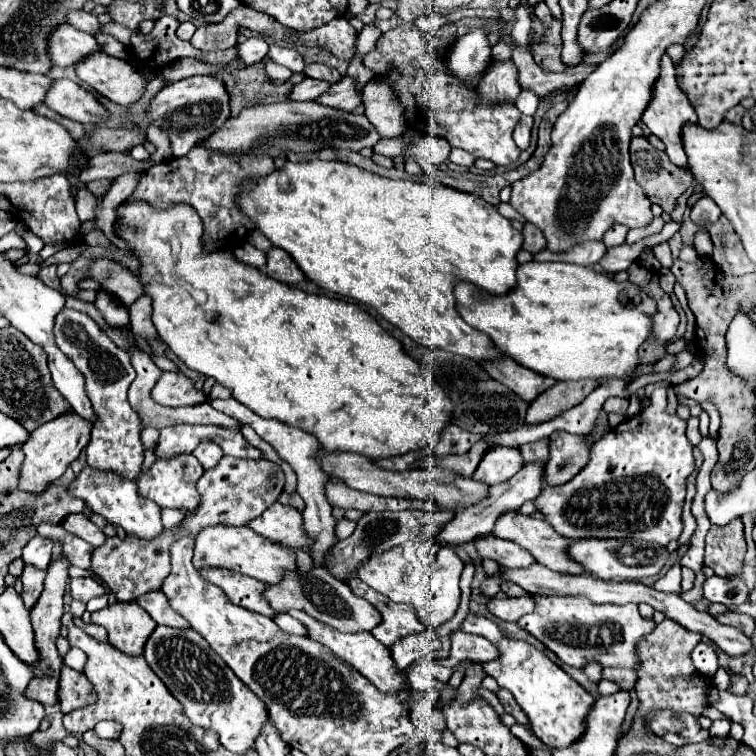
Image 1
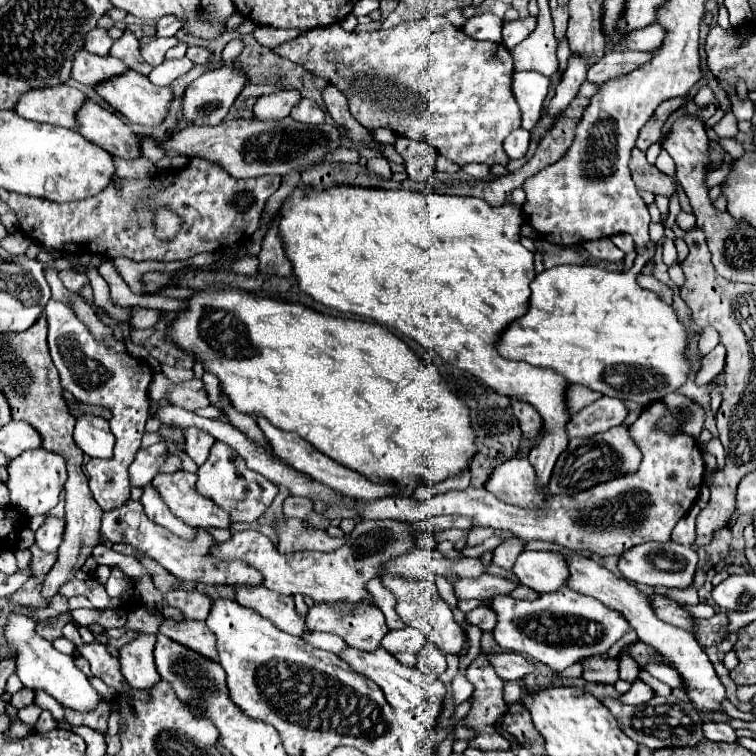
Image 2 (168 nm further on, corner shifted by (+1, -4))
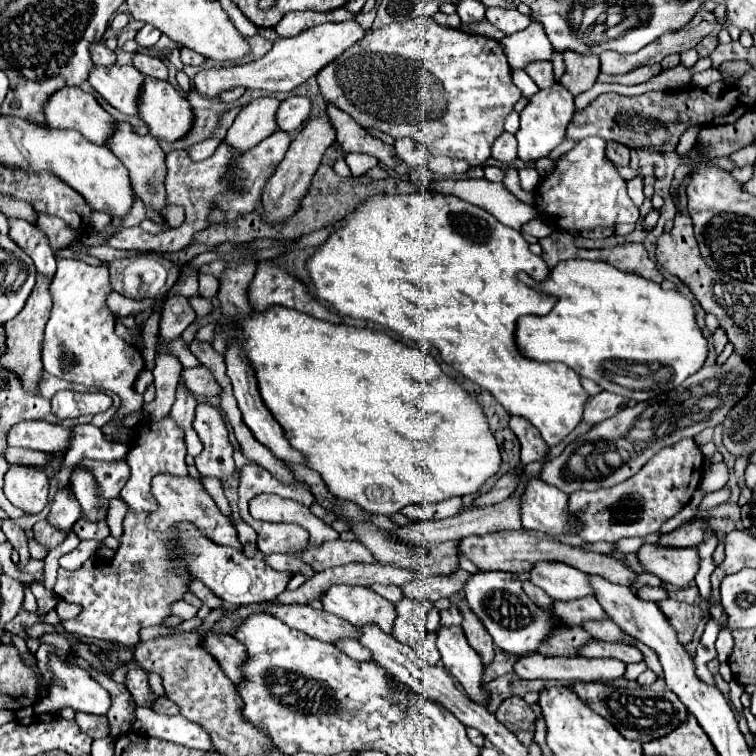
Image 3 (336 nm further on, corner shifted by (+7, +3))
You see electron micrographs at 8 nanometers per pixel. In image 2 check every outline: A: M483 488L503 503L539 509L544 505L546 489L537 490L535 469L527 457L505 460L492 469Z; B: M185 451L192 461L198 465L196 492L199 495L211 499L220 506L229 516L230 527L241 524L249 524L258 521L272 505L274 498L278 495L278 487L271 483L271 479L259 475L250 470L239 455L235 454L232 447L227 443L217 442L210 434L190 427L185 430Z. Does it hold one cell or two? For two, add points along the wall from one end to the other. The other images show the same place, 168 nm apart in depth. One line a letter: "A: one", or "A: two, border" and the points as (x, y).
A: one
B: two, border (216, 441), (209, 450), (207, 458), (198, 467)

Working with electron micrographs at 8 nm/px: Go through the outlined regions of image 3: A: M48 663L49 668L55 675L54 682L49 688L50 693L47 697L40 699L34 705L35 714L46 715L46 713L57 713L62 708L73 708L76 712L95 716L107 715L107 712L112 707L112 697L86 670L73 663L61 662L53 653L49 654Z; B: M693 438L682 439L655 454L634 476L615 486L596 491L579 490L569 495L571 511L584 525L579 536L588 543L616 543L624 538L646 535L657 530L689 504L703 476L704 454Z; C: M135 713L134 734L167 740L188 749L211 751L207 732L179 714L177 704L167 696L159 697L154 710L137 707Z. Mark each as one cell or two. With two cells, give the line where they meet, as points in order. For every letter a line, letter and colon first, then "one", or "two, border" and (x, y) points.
A: one
B: one
C: two, border (154, 711), (166, 714), (178, 714)

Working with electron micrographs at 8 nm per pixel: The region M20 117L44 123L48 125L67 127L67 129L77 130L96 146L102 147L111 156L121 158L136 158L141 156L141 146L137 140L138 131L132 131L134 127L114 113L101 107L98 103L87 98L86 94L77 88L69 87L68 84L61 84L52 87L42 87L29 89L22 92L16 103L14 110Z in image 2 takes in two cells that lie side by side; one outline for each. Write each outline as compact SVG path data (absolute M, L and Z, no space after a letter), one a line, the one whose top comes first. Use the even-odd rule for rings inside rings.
M68 84L35 88L22 92L13 111L30 121L77 130L76 113L86 99L84 92Z
M87 98L79 106L75 123L77 133L96 146L102 147L111 156L136 158L141 156L137 140L138 131L114 113Z

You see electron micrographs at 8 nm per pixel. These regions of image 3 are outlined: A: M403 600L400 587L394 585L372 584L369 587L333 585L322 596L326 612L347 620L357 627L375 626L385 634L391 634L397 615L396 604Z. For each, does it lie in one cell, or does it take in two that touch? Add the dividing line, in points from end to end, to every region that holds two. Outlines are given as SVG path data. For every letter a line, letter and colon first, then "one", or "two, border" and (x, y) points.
A: two, border (369, 587), (382, 596), (395, 605)

